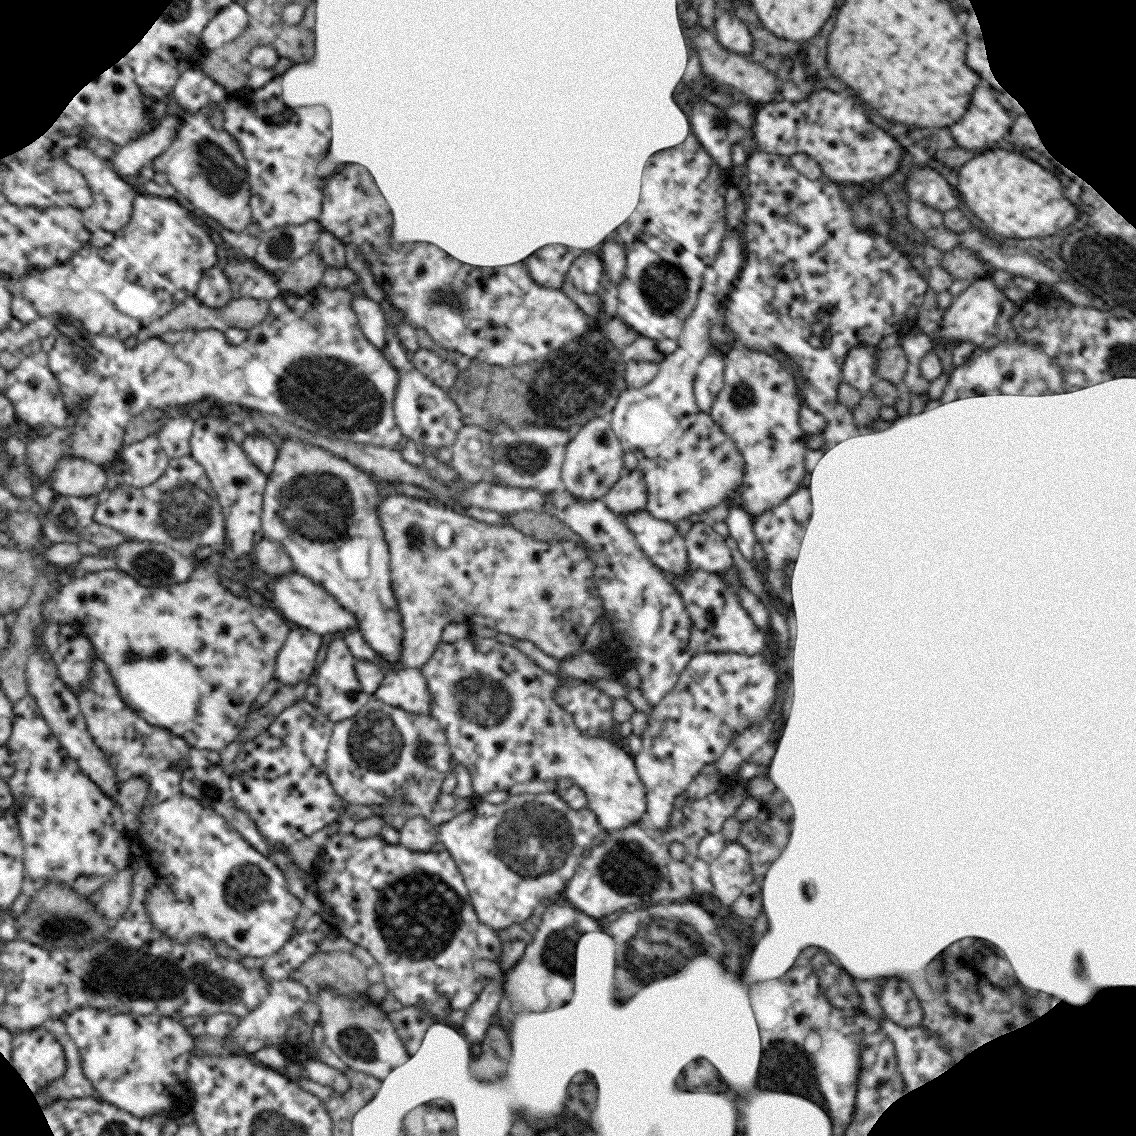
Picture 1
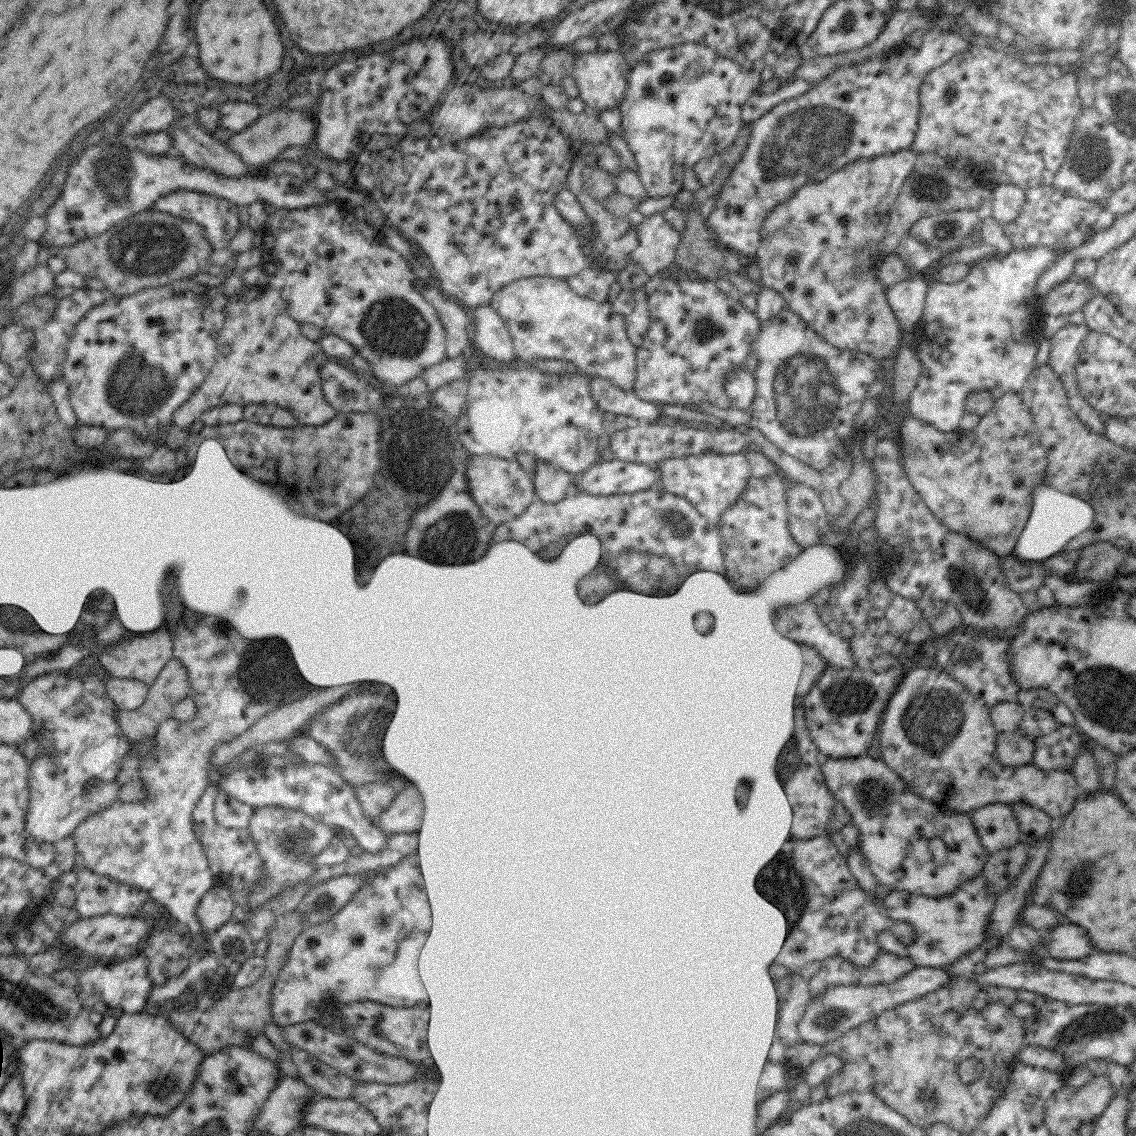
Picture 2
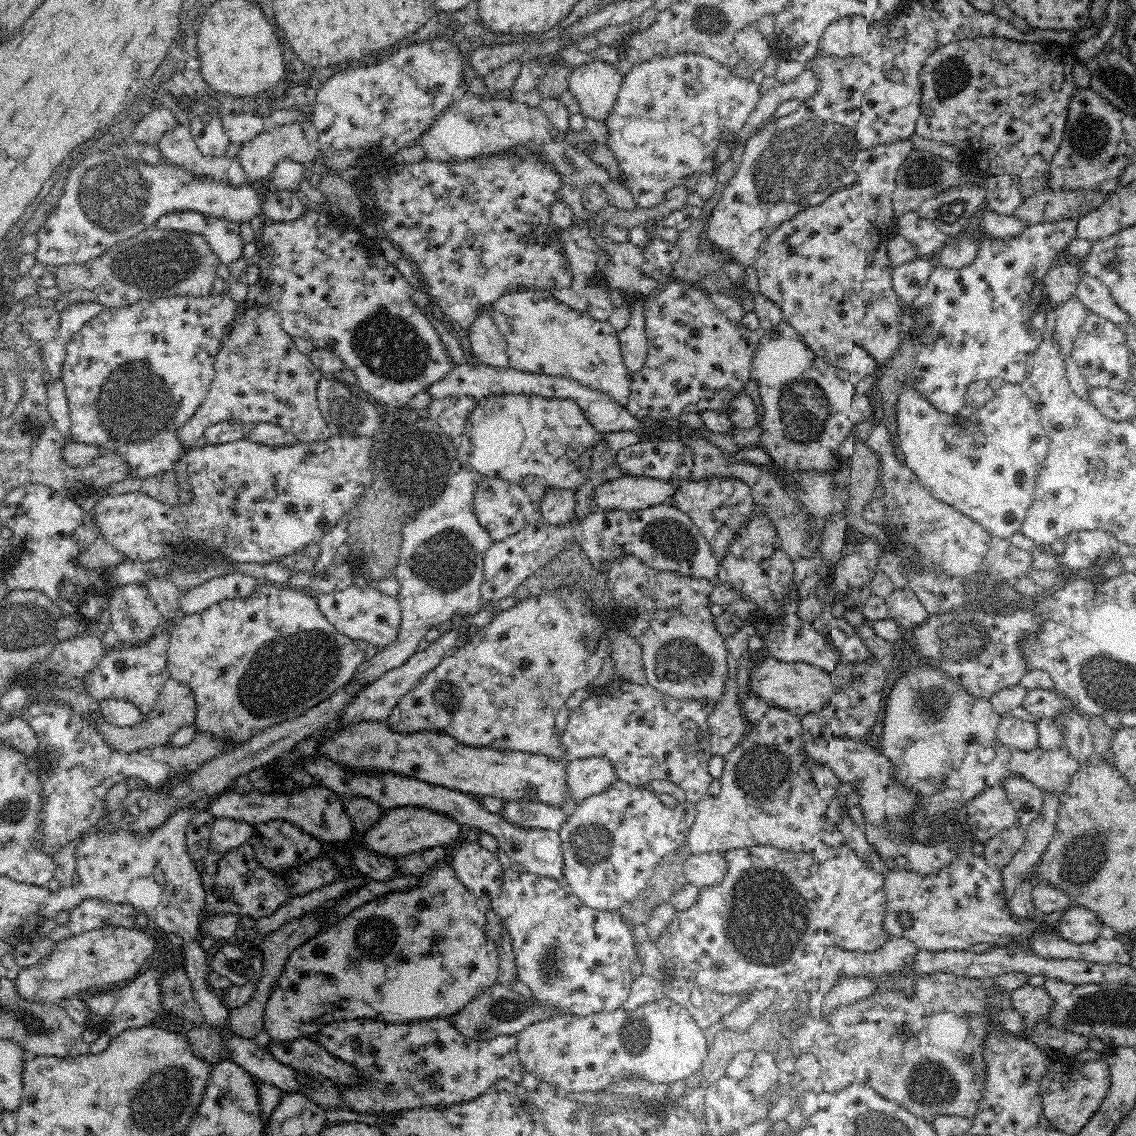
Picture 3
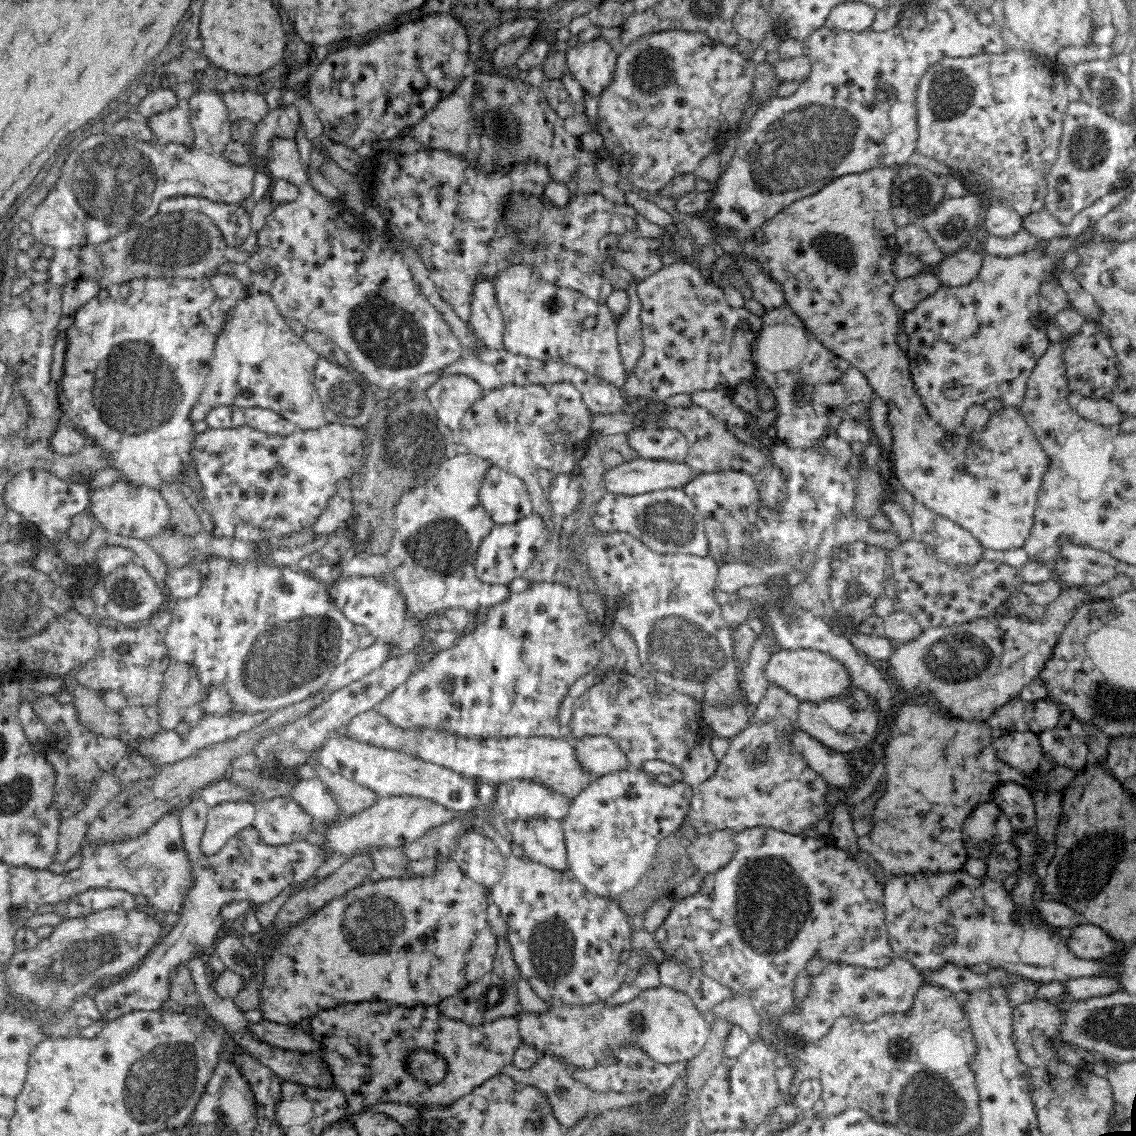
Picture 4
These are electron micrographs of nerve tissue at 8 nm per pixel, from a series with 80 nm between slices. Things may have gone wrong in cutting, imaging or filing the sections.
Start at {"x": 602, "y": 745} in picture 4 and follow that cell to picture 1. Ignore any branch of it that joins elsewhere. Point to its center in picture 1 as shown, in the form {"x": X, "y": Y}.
{"x": 408, "y": 689}

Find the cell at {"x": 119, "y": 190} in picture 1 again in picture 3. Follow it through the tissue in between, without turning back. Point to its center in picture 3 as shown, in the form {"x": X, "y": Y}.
{"x": 18, "y": 732}

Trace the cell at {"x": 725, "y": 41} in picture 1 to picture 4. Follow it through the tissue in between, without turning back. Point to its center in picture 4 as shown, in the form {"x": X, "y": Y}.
{"x": 241, "y": 103}

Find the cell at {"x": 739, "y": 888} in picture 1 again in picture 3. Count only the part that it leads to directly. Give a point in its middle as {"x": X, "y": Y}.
{"x": 905, "y": 608}

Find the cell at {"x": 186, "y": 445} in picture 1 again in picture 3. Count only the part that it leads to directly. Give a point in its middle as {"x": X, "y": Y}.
{"x": 225, "y": 834}

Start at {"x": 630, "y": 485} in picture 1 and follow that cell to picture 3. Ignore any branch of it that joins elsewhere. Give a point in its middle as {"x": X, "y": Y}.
{"x": 558, "y": 508}

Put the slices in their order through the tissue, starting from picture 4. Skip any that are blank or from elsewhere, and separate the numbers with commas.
4, 3, 2, 1

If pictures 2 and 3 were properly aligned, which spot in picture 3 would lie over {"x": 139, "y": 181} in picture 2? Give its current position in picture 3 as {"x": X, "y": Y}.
{"x": 138, "y": 197}

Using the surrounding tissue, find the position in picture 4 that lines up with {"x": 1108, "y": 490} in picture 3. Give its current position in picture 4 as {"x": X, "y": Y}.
{"x": 1107, "y": 506}

